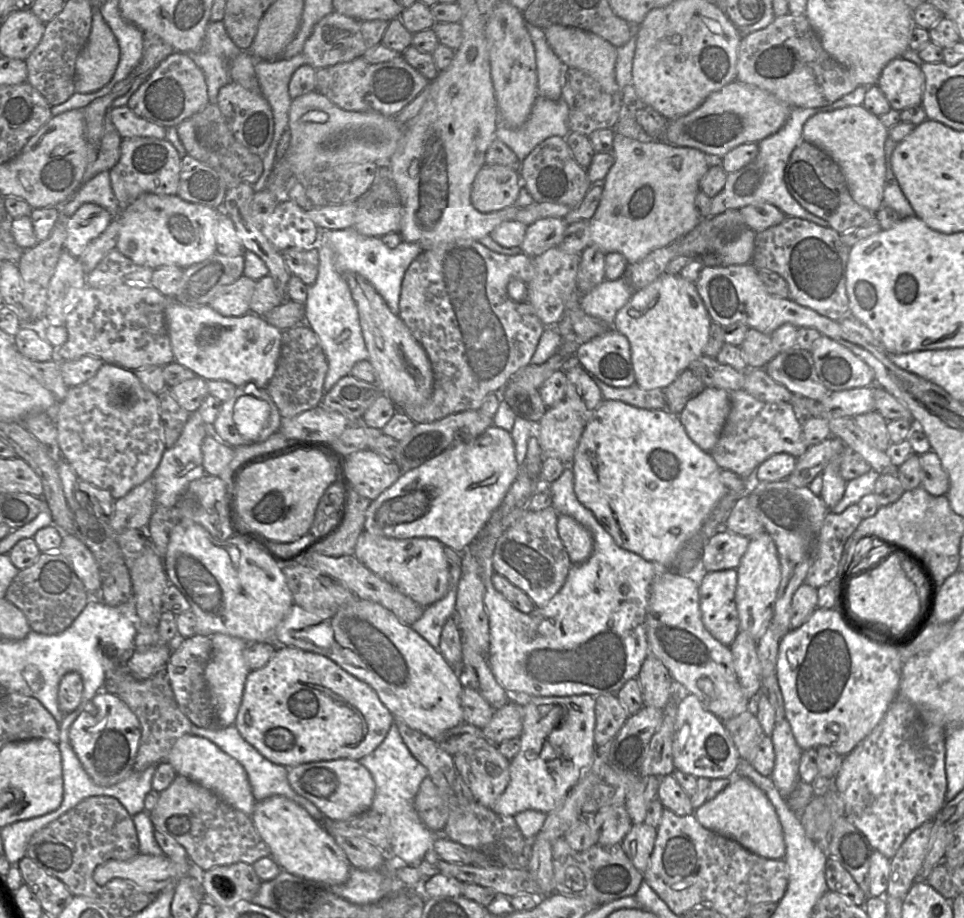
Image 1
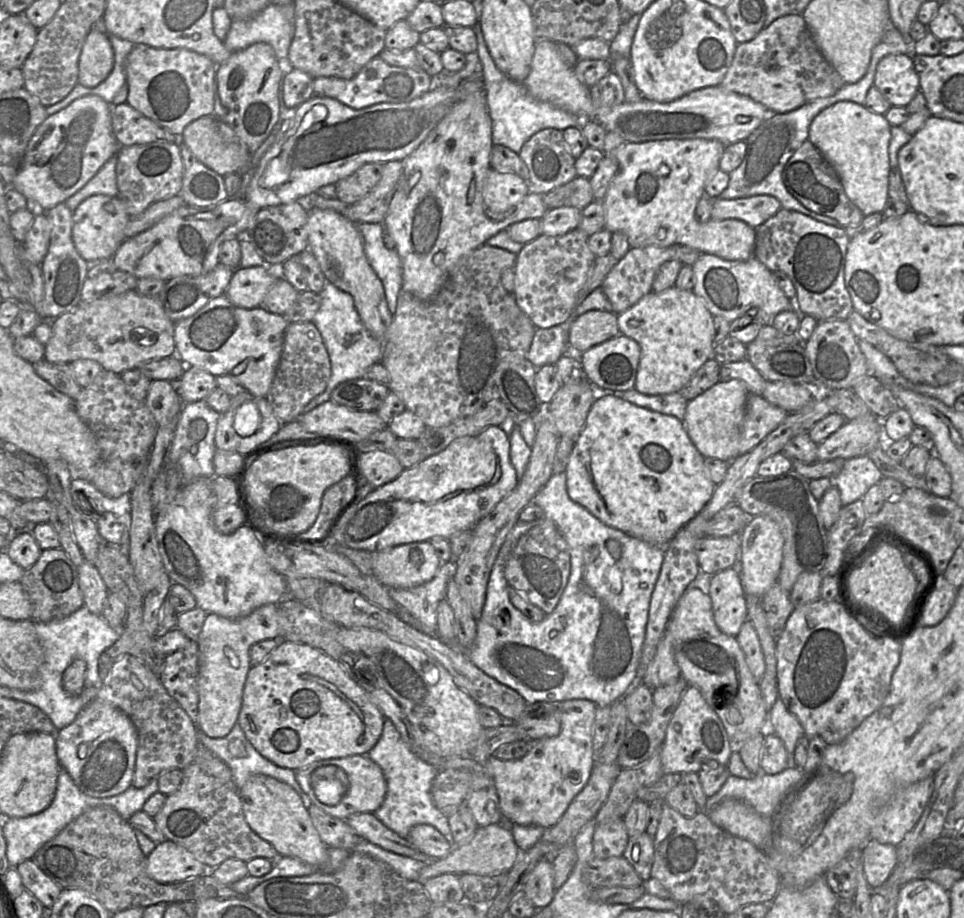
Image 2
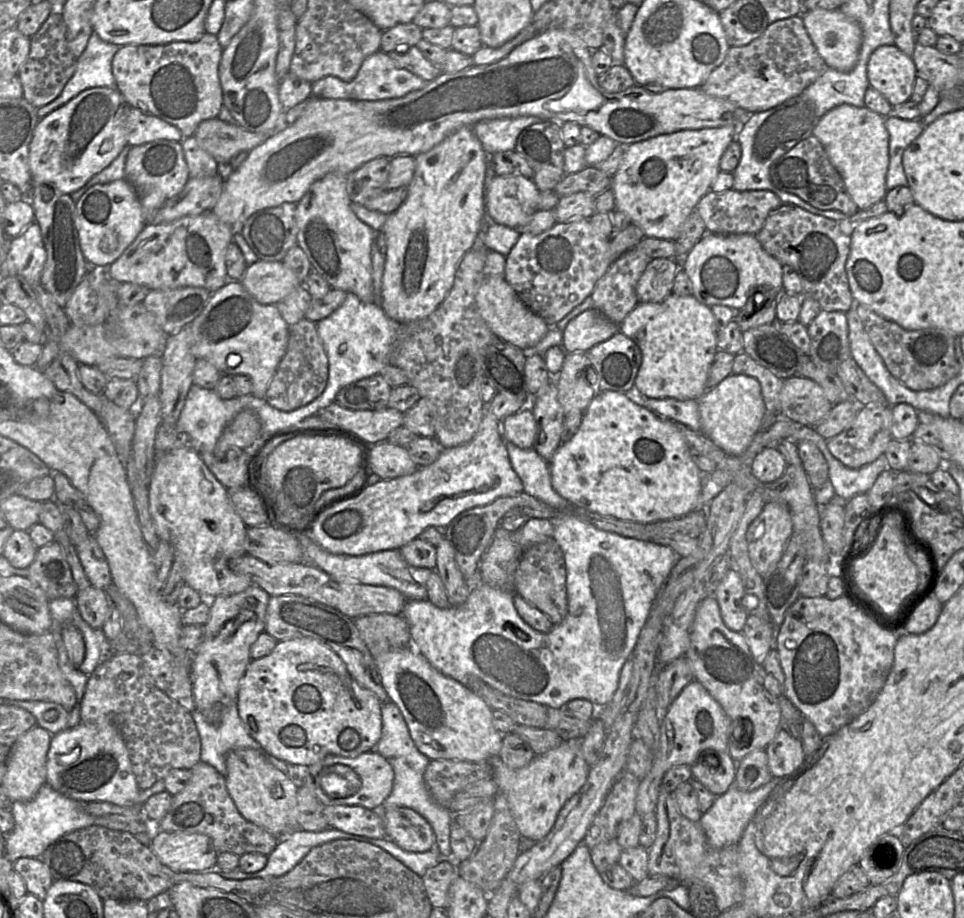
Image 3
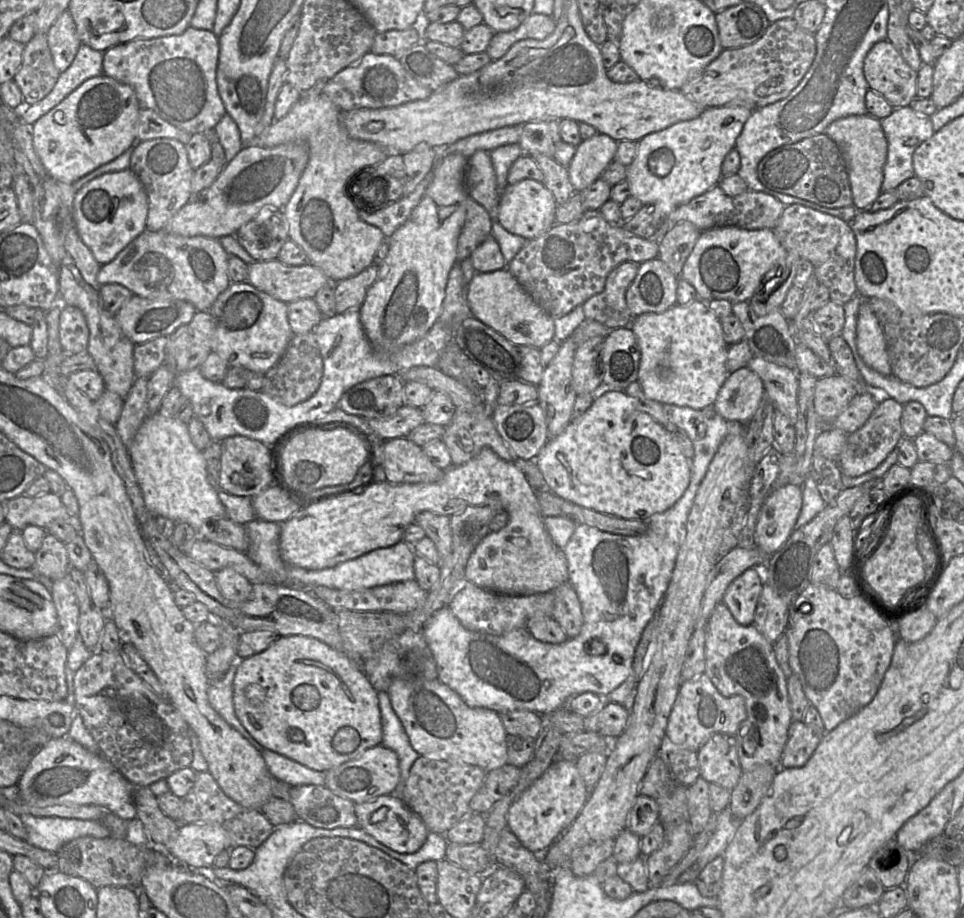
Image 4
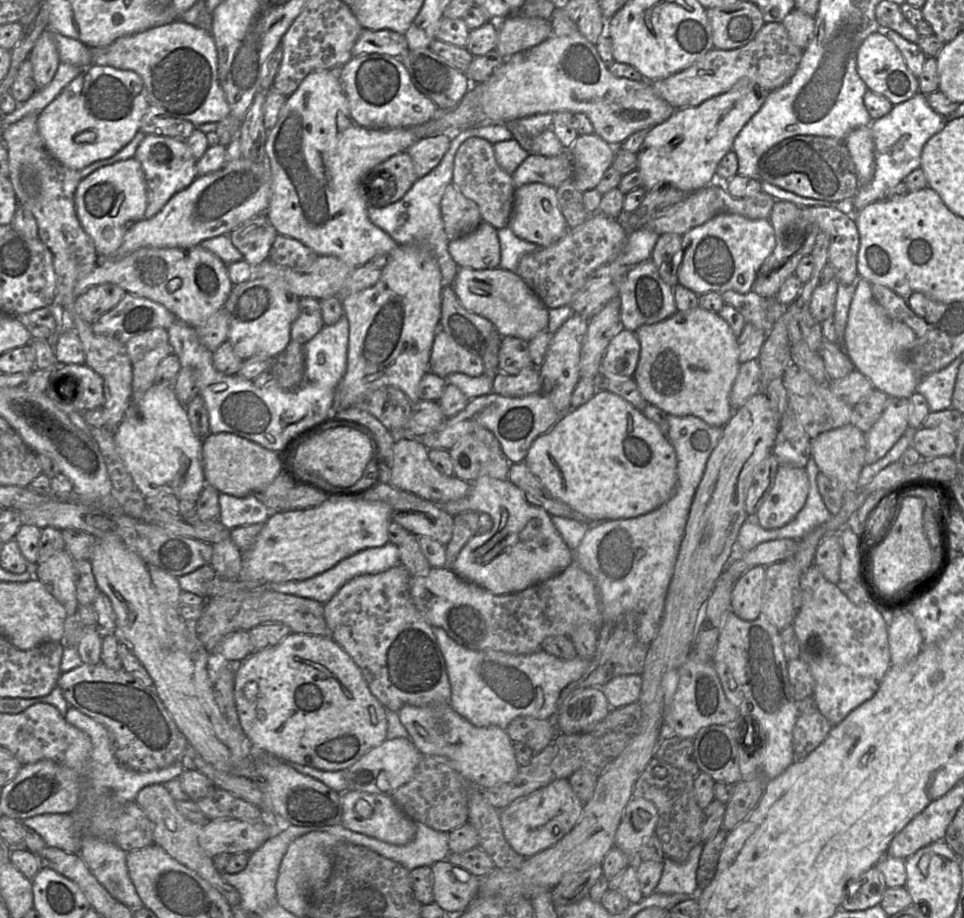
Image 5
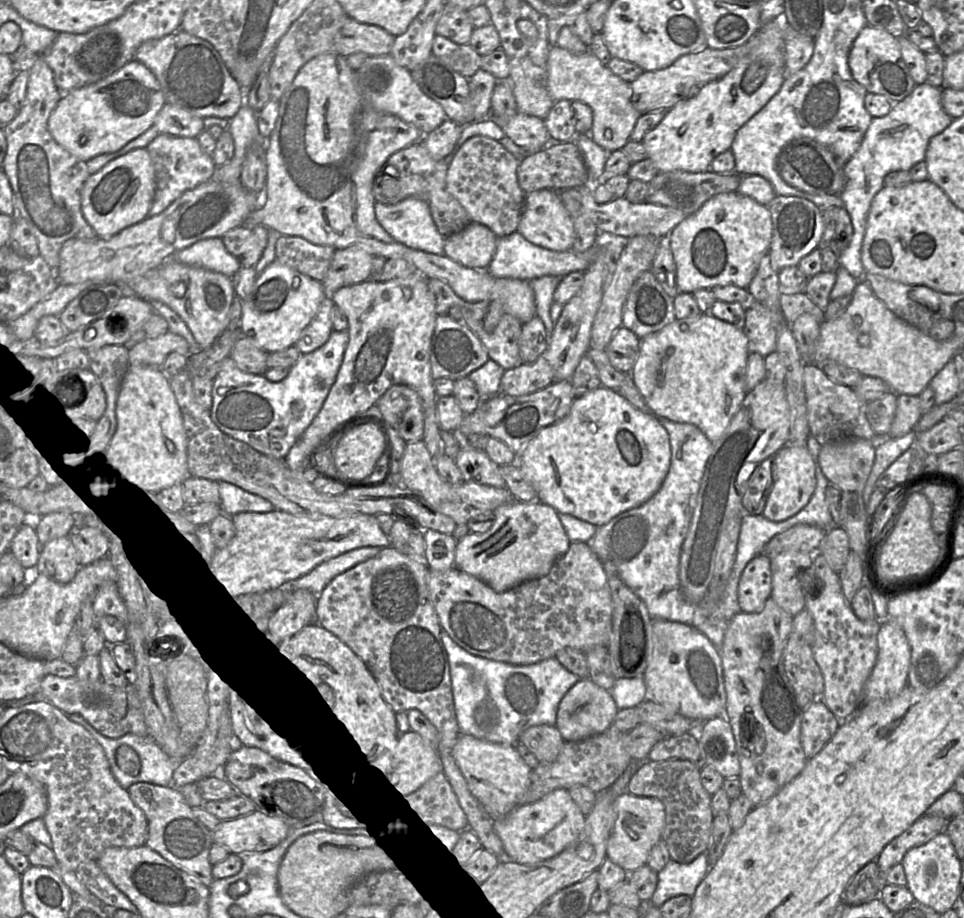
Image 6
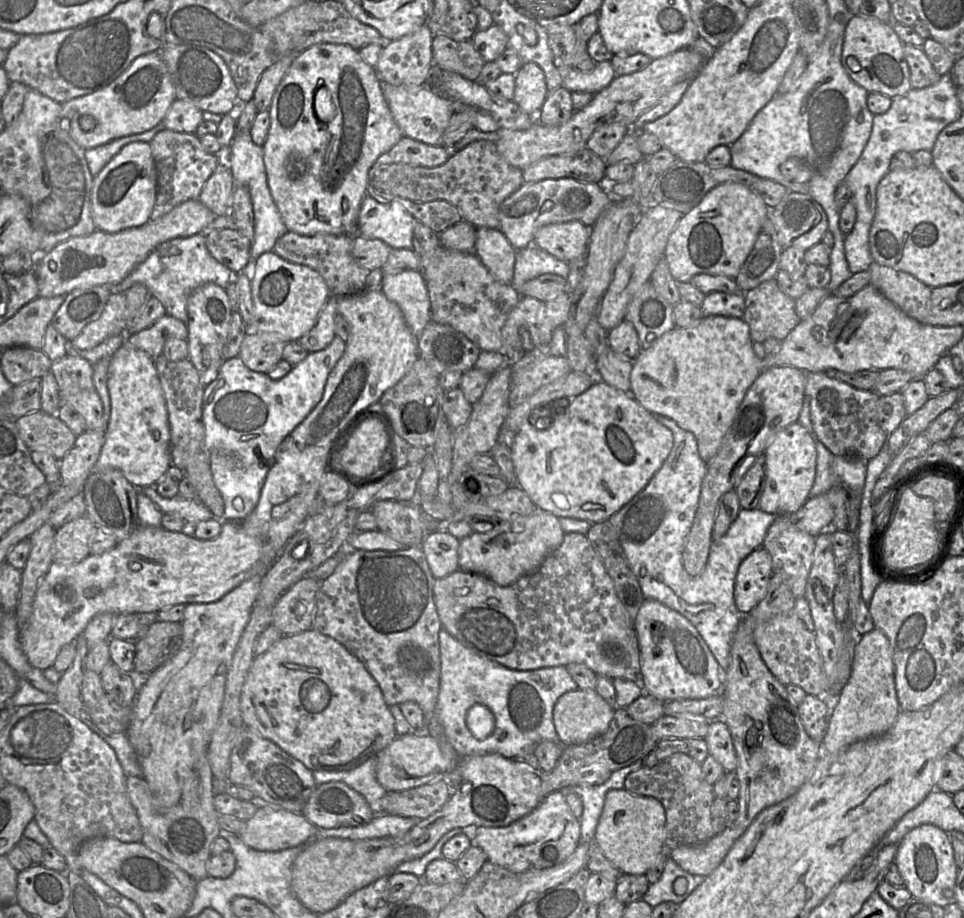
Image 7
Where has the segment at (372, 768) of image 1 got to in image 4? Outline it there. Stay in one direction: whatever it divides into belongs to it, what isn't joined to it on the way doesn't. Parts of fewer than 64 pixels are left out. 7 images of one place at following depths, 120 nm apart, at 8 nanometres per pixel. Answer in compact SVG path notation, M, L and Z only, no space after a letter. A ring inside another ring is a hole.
M378 692L382 721L382 745L393 750L399 759L400 783L394 794L400 797L401 789L409 777L412 765L420 756L411 746L405 729L391 705L386 692Z

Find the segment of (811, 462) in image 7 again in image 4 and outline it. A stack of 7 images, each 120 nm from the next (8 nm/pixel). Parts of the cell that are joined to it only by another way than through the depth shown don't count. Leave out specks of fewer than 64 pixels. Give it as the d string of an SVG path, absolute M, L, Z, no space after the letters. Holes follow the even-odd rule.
M787 484L771 491L757 520L756 547L767 556L779 551L795 530L802 504L802 486Z

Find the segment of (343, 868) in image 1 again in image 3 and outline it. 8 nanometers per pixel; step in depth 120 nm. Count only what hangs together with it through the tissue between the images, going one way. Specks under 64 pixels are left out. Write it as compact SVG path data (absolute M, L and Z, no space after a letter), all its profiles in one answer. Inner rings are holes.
M255 749L230 751L226 757L226 767L225 781L228 793L246 820L262 827L278 839L299 829L296 827L296 805L300 784L289 779L285 773Z

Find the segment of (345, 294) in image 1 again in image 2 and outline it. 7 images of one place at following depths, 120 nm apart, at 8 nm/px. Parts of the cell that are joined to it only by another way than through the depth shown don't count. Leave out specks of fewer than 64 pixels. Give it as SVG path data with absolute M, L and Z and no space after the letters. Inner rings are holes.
M360 223L357 225L363 239L366 257L384 286L389 311L394 315L397 308L398 296L402 289L402 261L396 249L390 250L384 245L383 237L385 234L385 228L383 224ZM326 280L319 295L321 305L312 322L320 332L328 352L331 376L326 389L305 406L302 414L308 413L322 403L329 401L332 391L342 382L365 377L368 368L377 362L381 362L383 355L384 343L376 339L366 329L349 293L338 289Z

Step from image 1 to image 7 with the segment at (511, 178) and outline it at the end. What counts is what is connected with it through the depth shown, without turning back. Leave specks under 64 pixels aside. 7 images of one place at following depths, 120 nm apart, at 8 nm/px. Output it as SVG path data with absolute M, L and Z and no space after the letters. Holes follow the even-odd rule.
M574 220L543 226L535 235L535 244L555 258L570 262L587 253L592 227Z

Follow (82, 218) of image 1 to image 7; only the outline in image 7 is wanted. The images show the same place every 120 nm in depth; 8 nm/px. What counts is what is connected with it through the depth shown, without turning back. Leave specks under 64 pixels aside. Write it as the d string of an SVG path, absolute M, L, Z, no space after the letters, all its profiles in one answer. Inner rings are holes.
M150 144L125 145L96 175L91 190L91 212L96 229L115 233L150 221L157 194L157 170Z

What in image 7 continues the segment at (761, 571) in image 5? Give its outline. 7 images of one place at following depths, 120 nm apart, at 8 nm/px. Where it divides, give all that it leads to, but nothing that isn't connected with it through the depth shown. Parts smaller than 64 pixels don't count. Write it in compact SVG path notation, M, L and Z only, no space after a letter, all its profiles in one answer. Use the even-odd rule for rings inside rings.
M764 546L743 560L734 590L735 604L742 615L750 614L765 598L773 573L772 557Z

